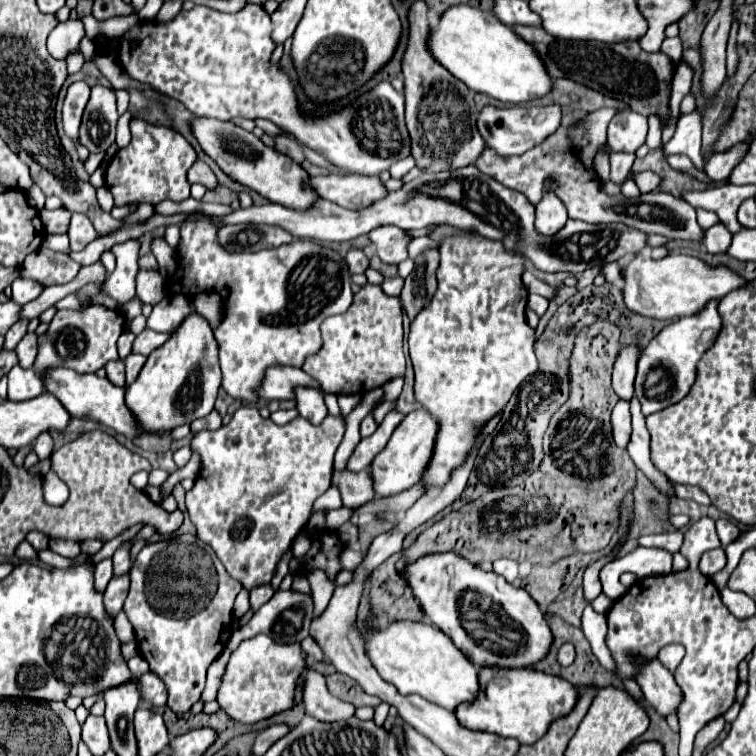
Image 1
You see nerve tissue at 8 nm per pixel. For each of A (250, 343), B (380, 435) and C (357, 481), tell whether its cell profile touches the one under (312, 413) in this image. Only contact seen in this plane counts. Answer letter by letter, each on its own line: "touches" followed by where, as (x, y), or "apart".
A: apart
B: apart
C: apart

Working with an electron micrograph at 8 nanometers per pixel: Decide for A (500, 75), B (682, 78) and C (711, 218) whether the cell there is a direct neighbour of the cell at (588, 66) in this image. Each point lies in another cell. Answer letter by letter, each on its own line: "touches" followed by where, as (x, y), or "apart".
A: touches (536, 51)
B: touches (670, 92)
C: apart

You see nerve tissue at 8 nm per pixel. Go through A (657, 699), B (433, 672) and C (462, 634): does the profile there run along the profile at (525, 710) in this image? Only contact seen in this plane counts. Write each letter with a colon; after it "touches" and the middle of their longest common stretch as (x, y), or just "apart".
A: apart
B: touches (477, 695)
C: touches (506, 668)

